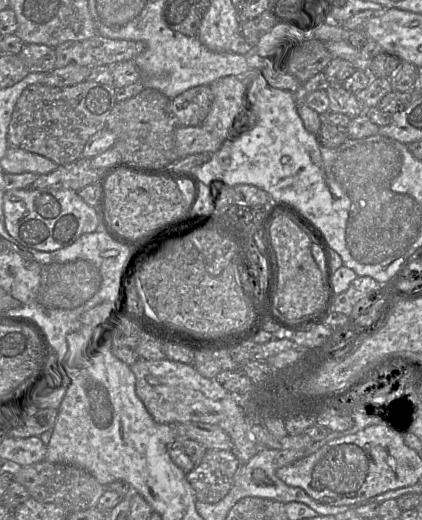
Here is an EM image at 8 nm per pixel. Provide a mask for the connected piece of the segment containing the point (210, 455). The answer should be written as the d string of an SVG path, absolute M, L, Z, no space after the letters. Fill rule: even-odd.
M207 449L200 463L186 474L196 498L215 504L231 490L239 461L231 450Z

